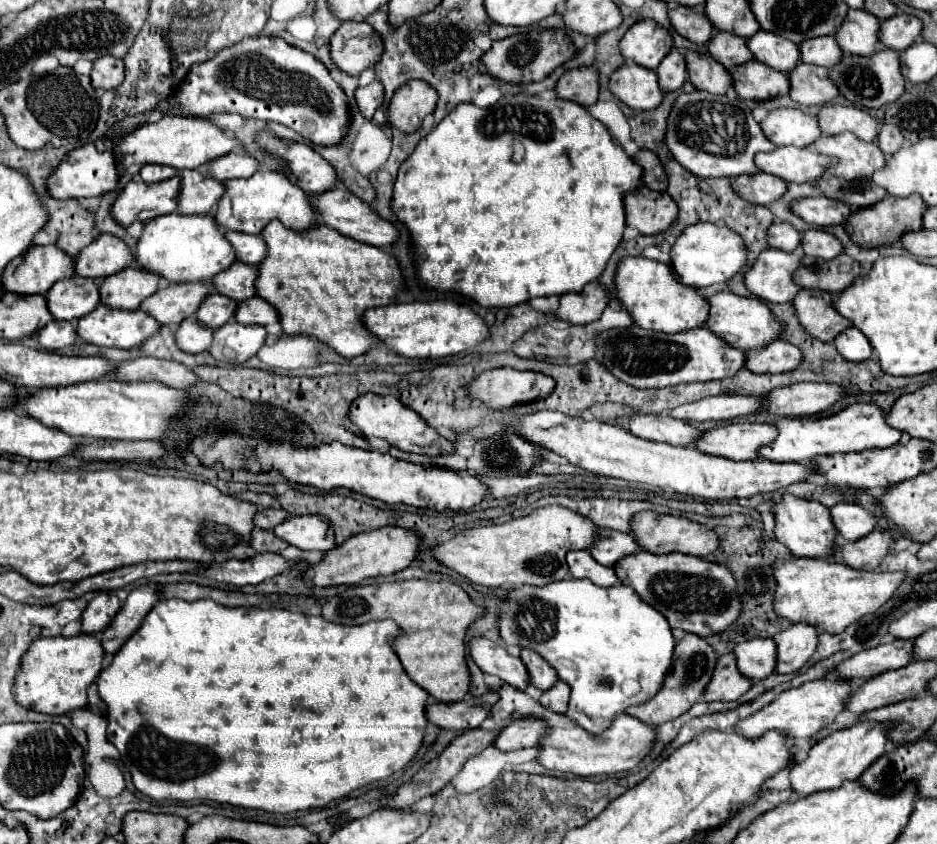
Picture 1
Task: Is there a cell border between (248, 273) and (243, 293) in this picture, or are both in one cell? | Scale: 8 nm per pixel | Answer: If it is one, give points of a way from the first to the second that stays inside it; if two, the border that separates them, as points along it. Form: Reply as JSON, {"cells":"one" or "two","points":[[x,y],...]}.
{"cells":"one","points":[[234,284]]}

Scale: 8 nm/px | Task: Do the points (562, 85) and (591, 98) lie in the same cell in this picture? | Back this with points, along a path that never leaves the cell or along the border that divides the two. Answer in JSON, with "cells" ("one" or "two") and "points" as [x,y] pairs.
{"cells":"one","points":[[577,89]]}

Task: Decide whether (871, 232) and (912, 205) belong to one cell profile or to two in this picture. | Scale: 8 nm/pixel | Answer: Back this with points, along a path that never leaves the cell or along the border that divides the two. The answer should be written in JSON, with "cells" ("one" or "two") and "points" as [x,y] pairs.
{"cells":"one","points":[[895,229]]}

